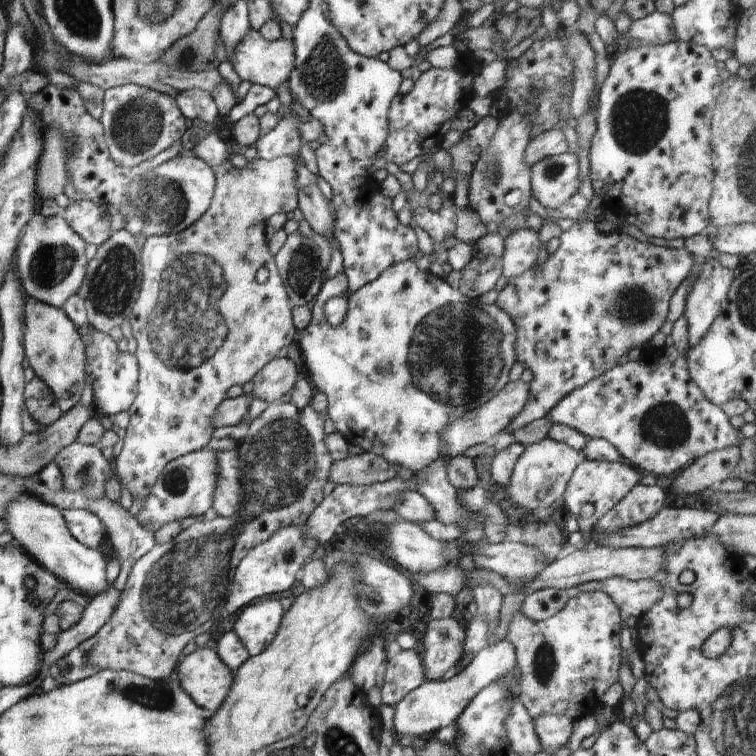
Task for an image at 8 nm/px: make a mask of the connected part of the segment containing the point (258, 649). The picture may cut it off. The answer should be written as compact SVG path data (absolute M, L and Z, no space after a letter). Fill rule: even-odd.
M276 598L262 600L243 610L233 630L250 657L260 655L274 641L283 615L284 608Z

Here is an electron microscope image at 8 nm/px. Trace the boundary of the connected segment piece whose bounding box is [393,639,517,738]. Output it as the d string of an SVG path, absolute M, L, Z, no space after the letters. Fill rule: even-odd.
M503 639L490 643L474 655L472 662L462 672L458 672L456 676L452 676L444 682L425 681L419 688L408 692L393 707L395 709L394 727L396 735L426 738L441 728L454 724L480 690L483 690L488 684L500 681L506 674L514 671L516 667L517 653L511 641Z

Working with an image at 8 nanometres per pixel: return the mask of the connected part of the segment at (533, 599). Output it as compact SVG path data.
M557 587L539 589L537 592L525 596L521 614L533 622L541 622L560 612L568 600L567 590Z

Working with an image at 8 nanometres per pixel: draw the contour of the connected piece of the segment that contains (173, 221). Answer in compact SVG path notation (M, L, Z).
M188 151L180 153L176 158L136 178L130 186L130 208L124 210L124 214L128 214L125 229L136 238L140 232L144 233L145 238L183 232L201 220L210 208L216 182L214 170L203 159Z

